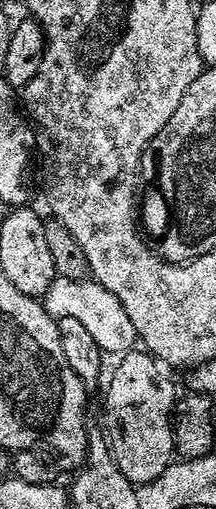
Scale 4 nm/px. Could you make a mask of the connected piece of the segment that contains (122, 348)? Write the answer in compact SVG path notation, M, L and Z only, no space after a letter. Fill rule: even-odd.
M56 276L55 282L49 286L41 300L45 311L51 317L77 319L77 323L81 323L81 327L85 327L85 331L93 335L93 343L97 343L97 347L104 354L122 355L136 348L135 328L129 314L125 312L125 307L121 307L117 295L113 295L98 281L94 279L74 281Z

